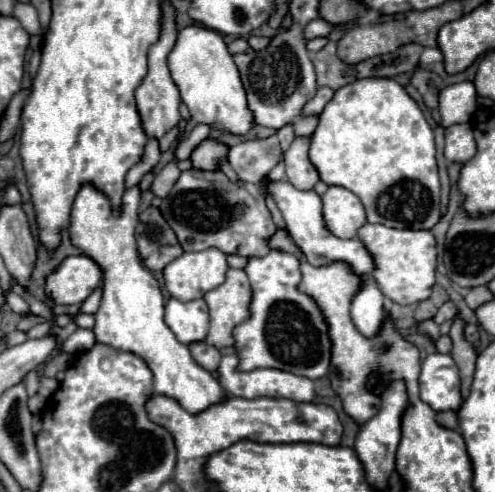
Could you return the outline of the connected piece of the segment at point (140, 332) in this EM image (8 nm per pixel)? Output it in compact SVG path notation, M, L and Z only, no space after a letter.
M85 183L73 199L69 217L71 243L93 259L103 271L103 297L95 313L95 343L105 343L117 351L129 351L141 357L153 373L153 391L159 395L175 397L185 411L199 413L213 403L225 399L225 391L219 381L199 367L187 345L179 343L173 331L165 325L165 303L161 287L153 273L141 265L135 245L137 225L137 201L139 187L131 187L123 193L119 213L113 211L109 197L95 185Z

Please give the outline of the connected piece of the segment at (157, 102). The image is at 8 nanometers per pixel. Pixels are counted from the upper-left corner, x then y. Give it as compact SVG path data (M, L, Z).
M165 1L163 3L163 27L161 27L161 37L159 41L149 49L149 73L145 75L143 83L135 89L135 101L137 101L137 111L141 117L141 125L143 131L147 133L147 137L155 137L161 139L167 131L171 131L173 127L179 125L181 117L179 117L179 91L171 79L171 73L167 69L167 55L175 45L175 37L177 37L177 27L175 27L175 17L173 17L173 7Z

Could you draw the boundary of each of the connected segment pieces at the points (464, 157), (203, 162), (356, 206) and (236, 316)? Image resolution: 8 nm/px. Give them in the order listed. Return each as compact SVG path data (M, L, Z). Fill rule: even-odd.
M457 123L445 129L445 157L447 161L465 163L475 155L473 127L469 123Z
M207 137L203 139L191 153L191 163L195 169L201 169L201 171L219 171L219 163L223 159L227 159L227 151L229 147L213 137Z
M329 187L325 191L323 199L323 217L325 217L325 227L341 239L353 239L367 223L365 219L365 209L359 201L357 195L353 195L345 187Z
M229 269L227 279L221 287L211 289L205 295L211 315L211 327L207 333L205 343L225 349L233 347L233 329L249 319L249 305L251 305L251 285L243 269Z

